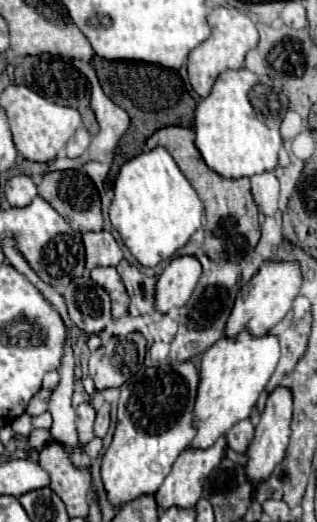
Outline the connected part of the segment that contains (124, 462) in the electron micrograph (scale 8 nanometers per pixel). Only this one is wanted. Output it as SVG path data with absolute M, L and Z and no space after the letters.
M191 360L151 366L141 378L133 378L121 386L113 442L101 464L105 490L115 506L123 506L141 494L155 494L181 450L195 438L193 408L197 386L199 370Z

